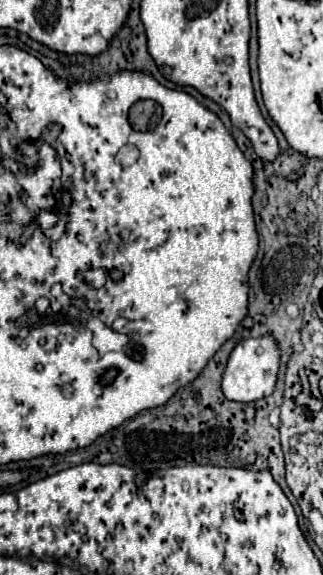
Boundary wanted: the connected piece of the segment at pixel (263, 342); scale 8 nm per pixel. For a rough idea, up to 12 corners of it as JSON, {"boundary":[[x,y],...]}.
{"boundary":[[273,335],[235,345],[223,393],[251,403],[273,393],[279,345]]}

